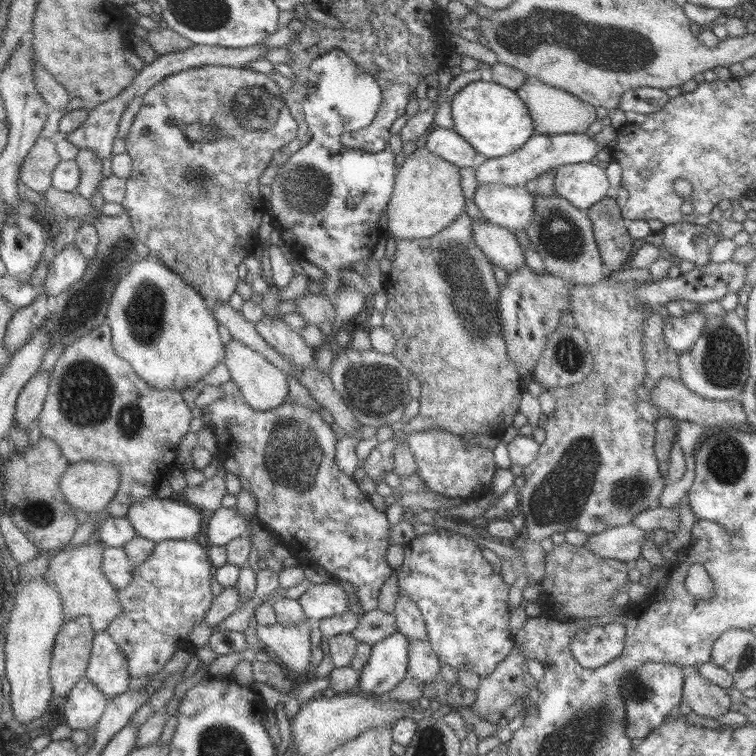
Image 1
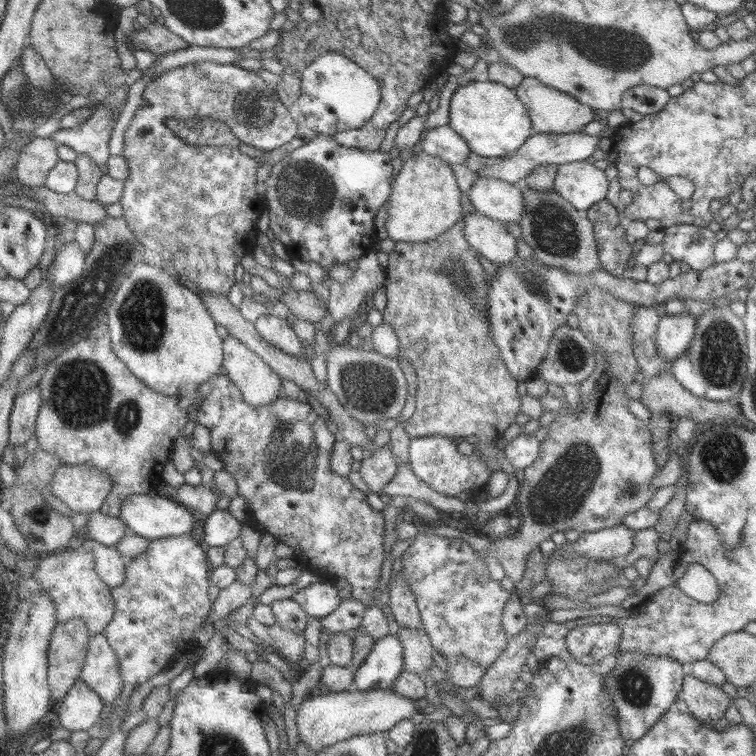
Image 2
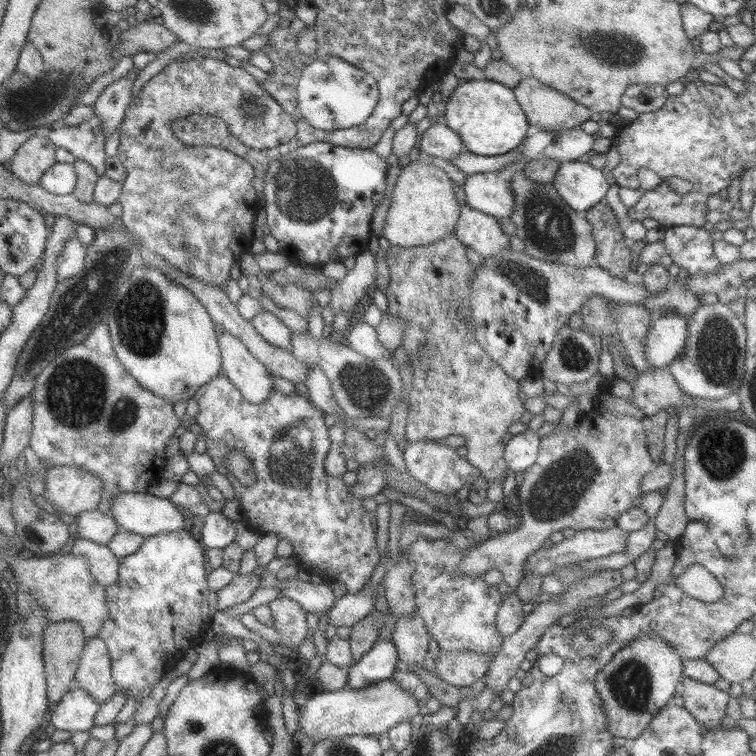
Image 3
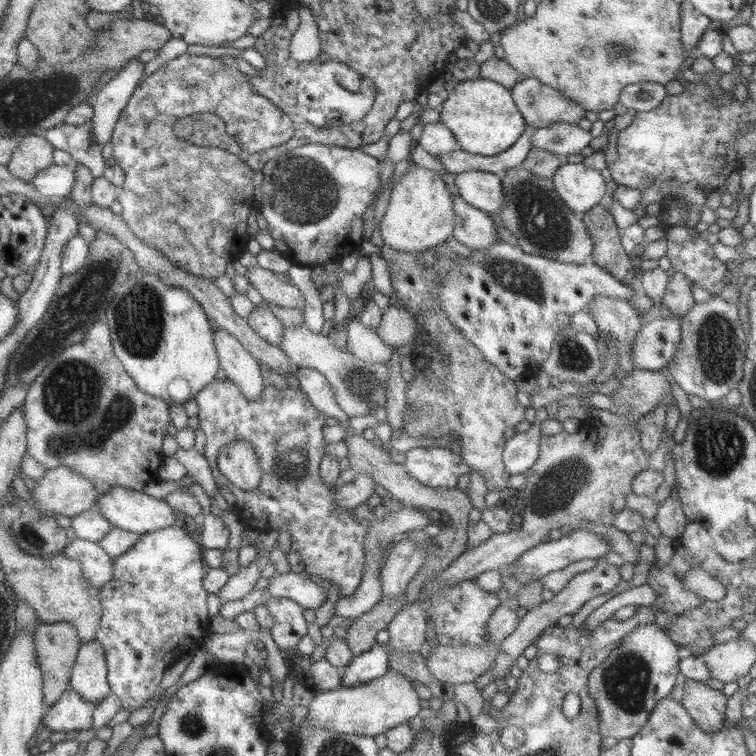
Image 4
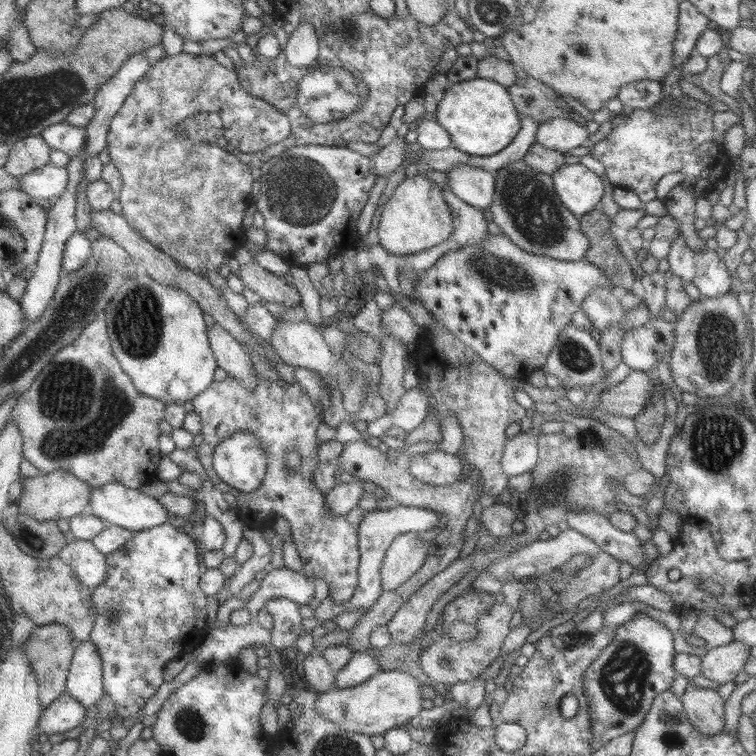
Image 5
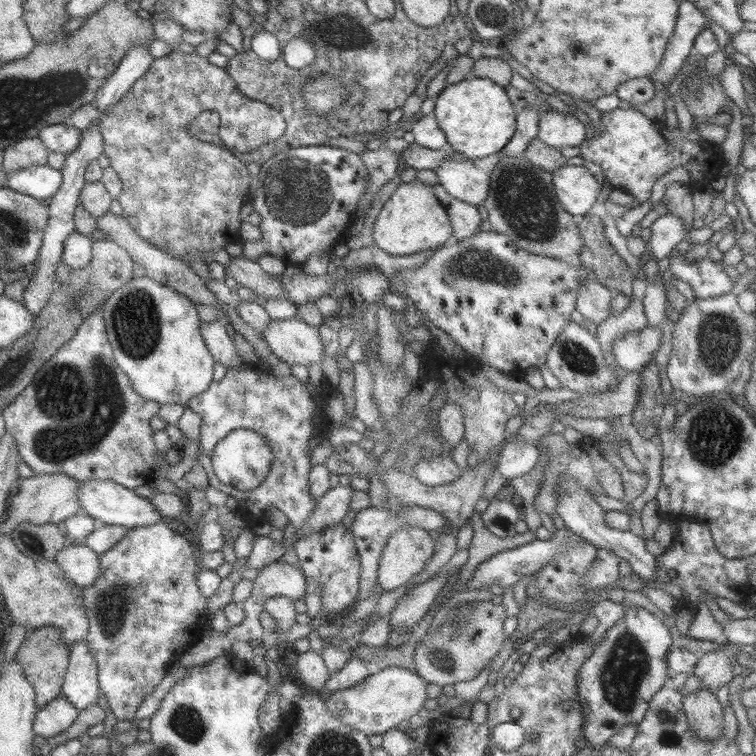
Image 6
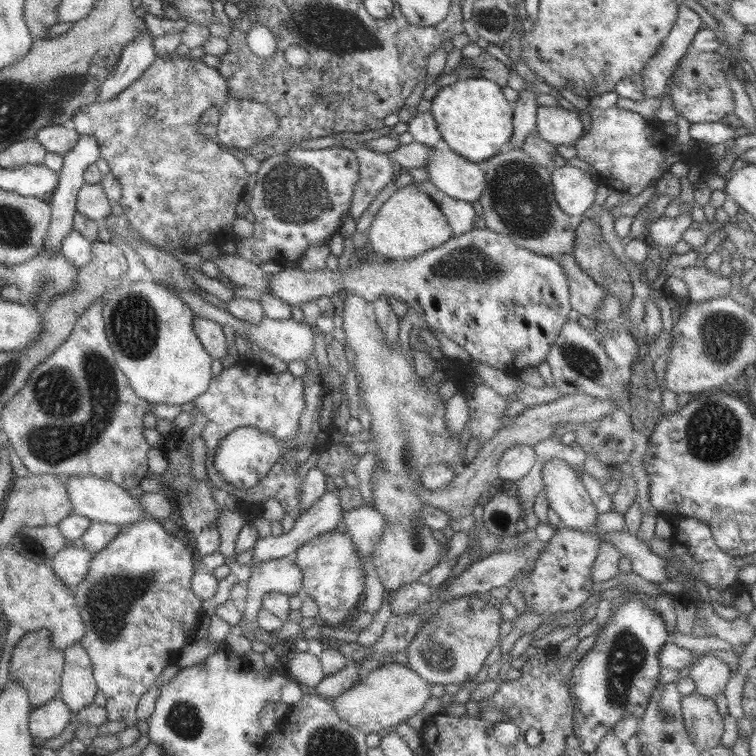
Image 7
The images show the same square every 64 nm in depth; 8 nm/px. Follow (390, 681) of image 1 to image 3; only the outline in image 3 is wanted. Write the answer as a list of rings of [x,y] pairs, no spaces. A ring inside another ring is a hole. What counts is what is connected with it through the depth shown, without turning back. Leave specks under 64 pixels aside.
[[[378,638],[369,651],[353,663],[353,667],[347,668],[346,687],[365,688],[391,677],[399,667],[397,650],[391,640]]]

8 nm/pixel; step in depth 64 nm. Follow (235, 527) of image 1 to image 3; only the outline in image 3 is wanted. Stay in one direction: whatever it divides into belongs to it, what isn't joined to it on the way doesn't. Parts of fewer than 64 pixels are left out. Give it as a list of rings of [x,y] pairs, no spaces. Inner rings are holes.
[[[207,513],[201,524],[201,546],[205,549],[223,549],[229,543],[234,542],[235,528],[229,518],[223,518],[221,514]]]

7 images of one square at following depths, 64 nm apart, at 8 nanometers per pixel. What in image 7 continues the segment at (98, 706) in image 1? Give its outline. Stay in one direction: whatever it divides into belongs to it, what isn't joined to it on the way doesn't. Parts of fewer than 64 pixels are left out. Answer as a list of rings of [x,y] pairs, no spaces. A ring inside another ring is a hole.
[[[58,698],[35,707],[27,717],[27,730],[32,738],[47,740],[56,737],[72,719],[72,713]]]

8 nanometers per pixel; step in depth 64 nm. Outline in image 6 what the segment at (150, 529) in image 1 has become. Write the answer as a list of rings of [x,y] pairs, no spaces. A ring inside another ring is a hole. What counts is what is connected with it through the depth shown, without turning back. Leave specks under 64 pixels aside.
[[[87,480],[76,482],[75,499],[79,502],[79,511],[101,521],[103,525],[125,527],[142,527],[164,520],[164,517],[155,512],[155,508],[146,500],[146,496],[136,496],[133,490],[123,488],[122,485],[110,481]]]

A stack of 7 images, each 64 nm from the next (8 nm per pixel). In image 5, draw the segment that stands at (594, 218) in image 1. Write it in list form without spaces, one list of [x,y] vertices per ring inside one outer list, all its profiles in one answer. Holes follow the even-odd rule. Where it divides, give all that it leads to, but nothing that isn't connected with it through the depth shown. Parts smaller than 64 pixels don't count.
[[[597,209],[590,210],[578,220],[579,228],[589,244],[584,260],[599,268],[615,291],[629,292],[635,278],[631,260],[623,257],[609,235],[608,221],[609,218]]]

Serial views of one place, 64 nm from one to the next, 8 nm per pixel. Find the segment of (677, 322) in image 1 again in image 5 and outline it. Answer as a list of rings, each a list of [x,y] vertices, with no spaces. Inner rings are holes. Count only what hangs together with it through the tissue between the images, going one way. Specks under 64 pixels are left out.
[[[659,317],[650,318],[645,324],[631,330],[627,329],[622,334],[619,346],[620,361],[630,370],[645,373],[655,371],[658,362],[670,356],[673,339],[673,323]]]

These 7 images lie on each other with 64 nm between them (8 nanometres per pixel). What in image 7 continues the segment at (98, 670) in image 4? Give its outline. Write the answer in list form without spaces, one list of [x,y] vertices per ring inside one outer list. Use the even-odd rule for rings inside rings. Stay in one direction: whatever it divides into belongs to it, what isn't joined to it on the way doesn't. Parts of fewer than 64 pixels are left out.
[[[74,642],[61,650],[63,671],[57,697],[72,714],[93,704],[97,690],[93,680],[91,662],[83,646]]]

